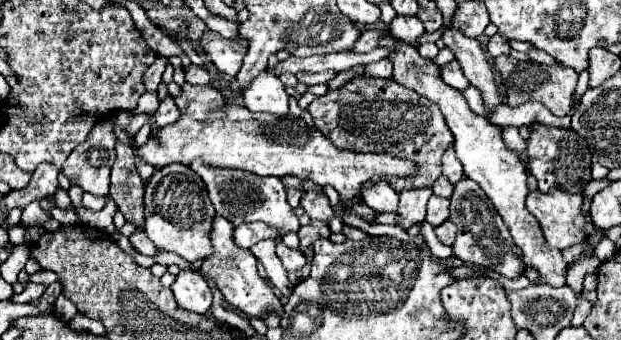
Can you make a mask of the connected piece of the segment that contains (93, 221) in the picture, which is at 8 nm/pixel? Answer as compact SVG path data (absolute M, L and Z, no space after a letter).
M108 200L106 206L104 206L102 210L98 210L98 212L84 210L84 208L74 208L74 210L76 210L78 218L80 218L84 224L88 224L90 228L98 228L98 230L104 230L104 232L108 232L108 234L116 232L116 226L114 226L114 222L112 222L112 216L116 214L118 206L114 204L114 200Z

